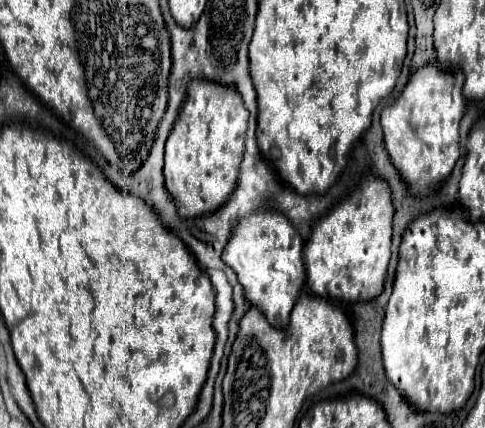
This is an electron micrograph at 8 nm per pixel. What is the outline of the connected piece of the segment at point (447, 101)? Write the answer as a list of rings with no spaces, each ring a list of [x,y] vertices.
[[[437,62],[415,70],[399,98],[381,112],[385,148],[413,194],[429,194],[433,184],[451,174],[459,158],[459,120],[463,112],[463,74],[445,72]]]

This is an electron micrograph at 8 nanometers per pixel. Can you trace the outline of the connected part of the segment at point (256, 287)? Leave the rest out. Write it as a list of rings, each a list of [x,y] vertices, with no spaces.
[[[265,206],[255,210],[255,214],[249,214],[249,218],[241,218],[223,250],[221,260],[233,268],[245,290],[245,298],[265,314],[267,322],[275,328],[285,328],[305,280],[303,238],[289,224],[287,216]]]

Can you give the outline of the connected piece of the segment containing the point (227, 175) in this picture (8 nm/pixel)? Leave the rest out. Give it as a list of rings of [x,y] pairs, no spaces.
[[[193,80],[185,106],[173,124],[165,146],[165,186],[175,198],[181,218],[193,218],[221,208],[235,188],[245,150],[249,112],[235,86]]]

